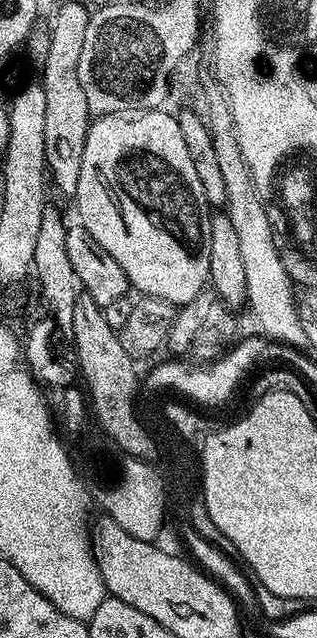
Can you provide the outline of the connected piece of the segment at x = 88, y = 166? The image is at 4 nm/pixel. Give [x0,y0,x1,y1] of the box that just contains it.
[73,110,213,306]

